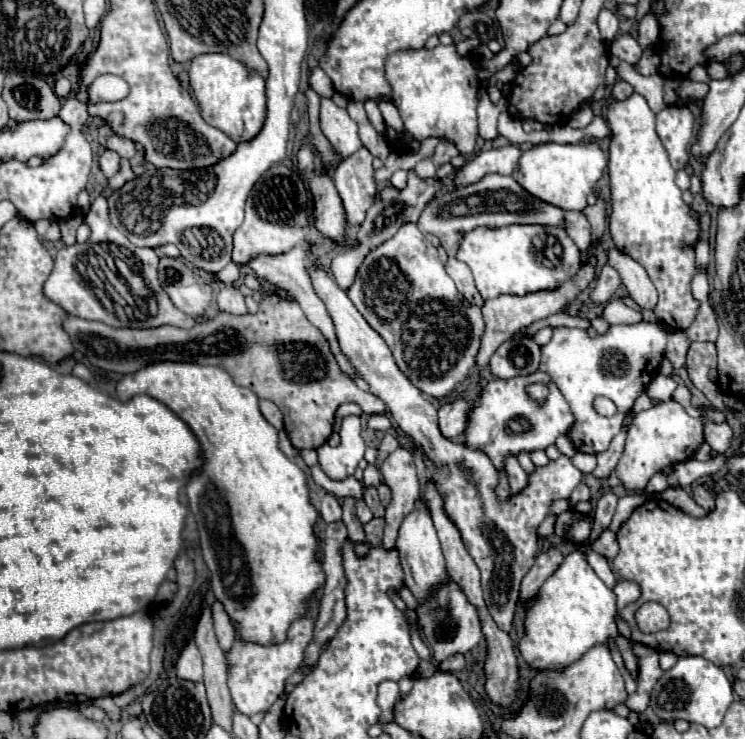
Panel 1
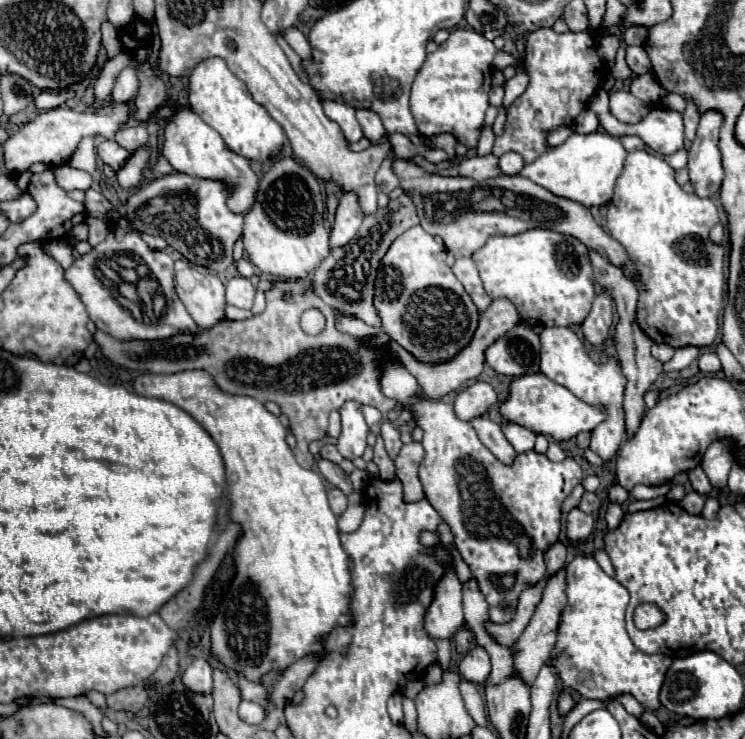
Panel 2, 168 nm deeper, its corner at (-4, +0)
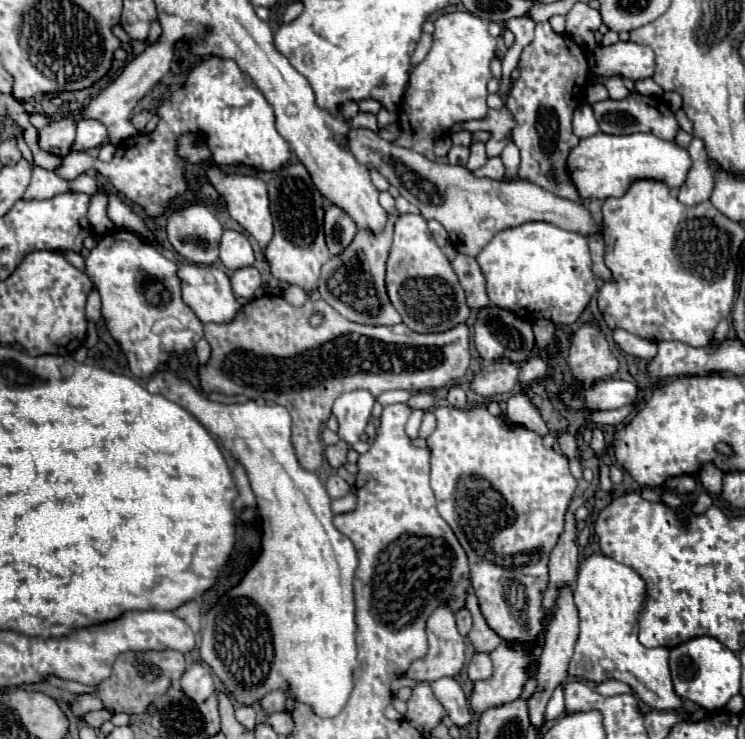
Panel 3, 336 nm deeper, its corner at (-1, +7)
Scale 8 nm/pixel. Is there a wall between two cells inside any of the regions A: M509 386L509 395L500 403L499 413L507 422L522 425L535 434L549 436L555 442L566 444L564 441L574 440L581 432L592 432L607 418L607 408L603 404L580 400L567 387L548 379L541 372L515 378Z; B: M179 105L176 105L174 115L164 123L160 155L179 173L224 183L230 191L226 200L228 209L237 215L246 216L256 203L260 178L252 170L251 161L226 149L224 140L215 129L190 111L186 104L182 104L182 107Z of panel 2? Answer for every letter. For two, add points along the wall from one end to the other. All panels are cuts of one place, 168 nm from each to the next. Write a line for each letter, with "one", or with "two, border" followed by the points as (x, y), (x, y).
A: one
B: one

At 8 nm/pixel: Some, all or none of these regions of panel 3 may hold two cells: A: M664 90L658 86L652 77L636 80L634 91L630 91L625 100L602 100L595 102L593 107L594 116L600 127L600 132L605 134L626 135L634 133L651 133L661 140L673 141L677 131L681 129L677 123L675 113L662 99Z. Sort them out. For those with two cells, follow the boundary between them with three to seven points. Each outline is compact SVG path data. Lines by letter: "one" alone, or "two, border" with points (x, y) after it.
A: two, border (634, 91), (636, 90), (648, 96), (657, 95), (660, 98)

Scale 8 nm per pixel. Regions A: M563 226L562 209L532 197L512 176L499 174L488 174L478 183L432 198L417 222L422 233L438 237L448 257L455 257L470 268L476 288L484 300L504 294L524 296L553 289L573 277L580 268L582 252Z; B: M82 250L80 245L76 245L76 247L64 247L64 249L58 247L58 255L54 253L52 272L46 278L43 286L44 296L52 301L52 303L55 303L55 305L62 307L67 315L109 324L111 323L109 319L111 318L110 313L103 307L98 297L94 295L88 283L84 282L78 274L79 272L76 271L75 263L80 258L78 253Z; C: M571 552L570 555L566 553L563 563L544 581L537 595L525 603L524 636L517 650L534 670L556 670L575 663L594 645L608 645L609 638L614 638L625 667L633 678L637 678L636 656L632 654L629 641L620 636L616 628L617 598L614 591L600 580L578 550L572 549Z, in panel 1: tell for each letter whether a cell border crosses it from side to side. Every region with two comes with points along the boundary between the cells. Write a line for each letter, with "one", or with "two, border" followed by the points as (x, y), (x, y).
A: two, border (562, 226), (537, 223), (512, 223), (493, 227), (476, 226), (461, 238), (455, 256)
B: one
C: one

